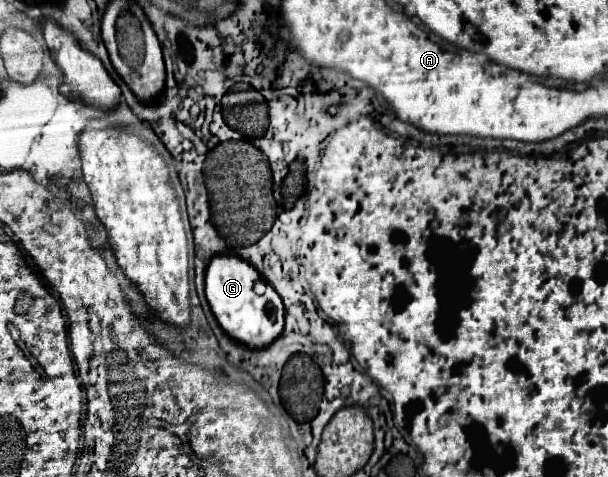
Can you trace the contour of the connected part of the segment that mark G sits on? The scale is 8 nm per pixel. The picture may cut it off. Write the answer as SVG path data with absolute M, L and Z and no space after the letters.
M215 254L205 272L205 294L221 328L237 342L251 348L271 344L283 330L283 302L271 284L267 284L267 298L253 292L253 282L259 276L249 260L233 254Z

